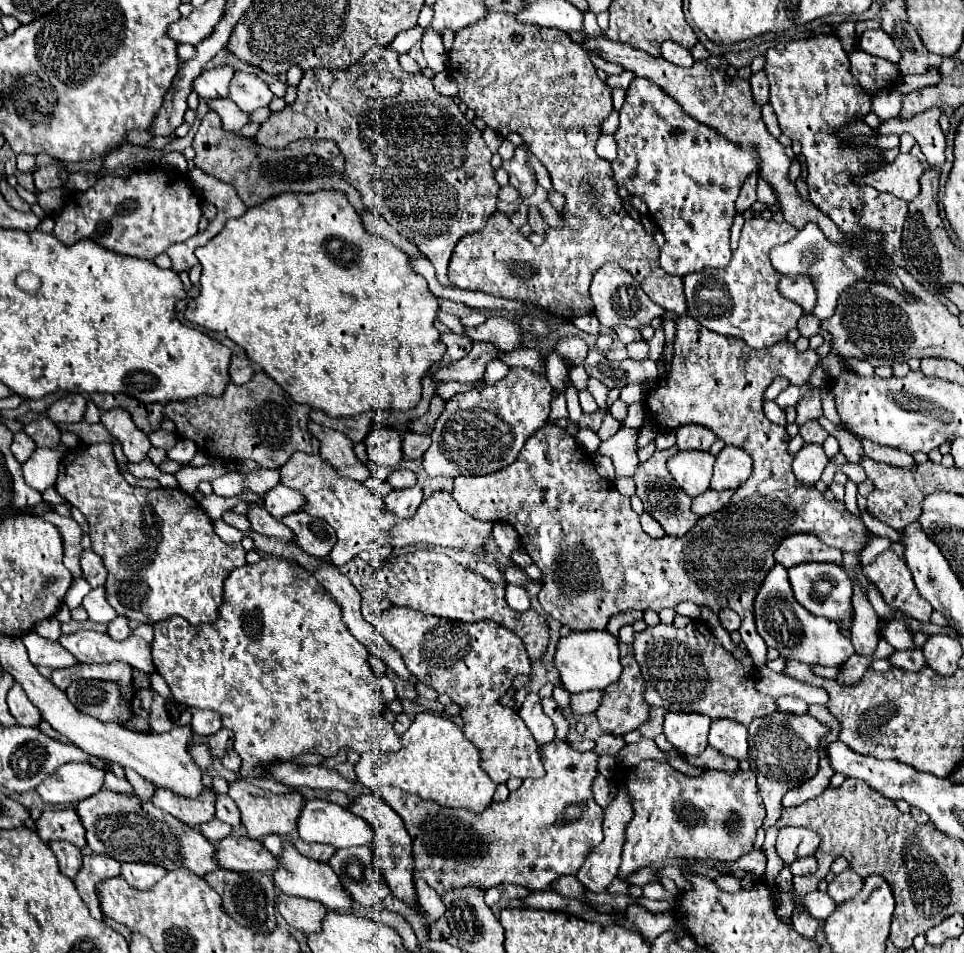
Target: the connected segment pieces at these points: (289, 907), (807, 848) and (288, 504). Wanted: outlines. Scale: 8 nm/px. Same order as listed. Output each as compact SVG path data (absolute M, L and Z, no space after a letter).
M278 893L278 903L280 903L280 913L290 927L296 927L304 935L320 933L322 919L326 915L324 905L300 897L290 897L284 893Z
M784 827L778 831L776 839L776 851L786 867L800 857L812 857L818 845L820 845L818 833L806 827Z
M276 485L264 495L264 509L268 509L268 513L276 519L286 517L288 513L296 513L304 509L304 505L306 505L306 499L300 497L298 491L286 485Z

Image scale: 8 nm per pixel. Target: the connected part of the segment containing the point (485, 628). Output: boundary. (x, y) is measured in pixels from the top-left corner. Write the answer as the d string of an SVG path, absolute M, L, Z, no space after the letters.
M390 607L374 615L370 623L396 651L400 651L406 667L418 681L428 683L438 693L450 695L450 699L460 705L460 717L464 721L462 731L466 739L478 747L480 767L492 781L506 783L510 777L544 777L542 759L532 733L528 733L518 713L500 705L514 677L530 673L530 657L520 637L496 625L496 621L460 623L406 607Z

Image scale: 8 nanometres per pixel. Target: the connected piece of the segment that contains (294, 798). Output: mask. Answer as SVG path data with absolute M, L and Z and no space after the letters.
M232 781L228 795L234 799L242 813L242 825L248 831L248 837L262 841L262 837L276 833L276 835L294 835L296 833L296 819L300 815L300 809L304 805L304 799L300 793L288 793L288 795L274 795L270 791L258 789L250 783Z

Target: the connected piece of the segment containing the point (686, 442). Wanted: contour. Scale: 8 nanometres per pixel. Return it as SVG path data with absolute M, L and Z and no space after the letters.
M682 425L678 435L678 447L684 449L696 449L696 451L708 451L710 445L716 441L716 435L710 429L704 429L702 425Z

